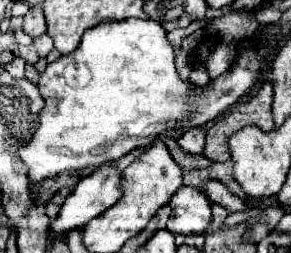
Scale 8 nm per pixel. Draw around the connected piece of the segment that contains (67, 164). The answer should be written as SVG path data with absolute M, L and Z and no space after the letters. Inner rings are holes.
M128 18L122 22L100 24L92 30L86 30L86 36L74 52L60 56L56 62L48 64L44 74L40 74L38 88L46 106L42 110L40 126L34 132L34 138L30 140L30 144L18 150L22 162L26 162L26 166L30 168L30 182L38 186L42 180L54 178L58 172L70 168L96 168L110 160L118 160L136 148L150 146L154 138L166 130L186 132L188 128L212 122L214 118L222 116L228 106L232 106L234 102L238 102L238 98L246 96L252 90L252 86L266 70L272 50L272 44L262 48L250 46L232 62L226 72L222 72L218 78L212 78L204 88L196 88L180 78L172 58L172 46L166 40L166 32L160 24L154 24L154 20Z

